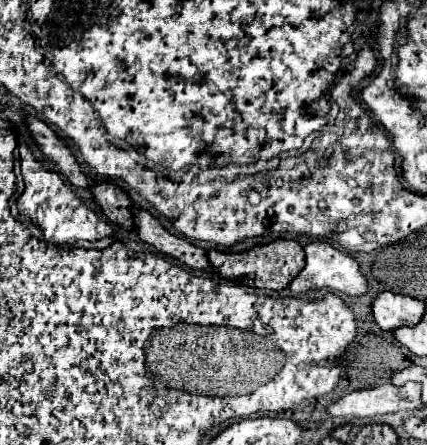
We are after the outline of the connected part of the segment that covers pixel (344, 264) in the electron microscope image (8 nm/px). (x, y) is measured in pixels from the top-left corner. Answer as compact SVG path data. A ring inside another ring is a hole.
M311 241L303 247L303 251L305 251L305 267L289 285L293 293L299 295L309 289L329 289L329 291L341 291L347 295L363 295L367 291L367 281L359 271L359 263L351 255L335 249L325 241Z

